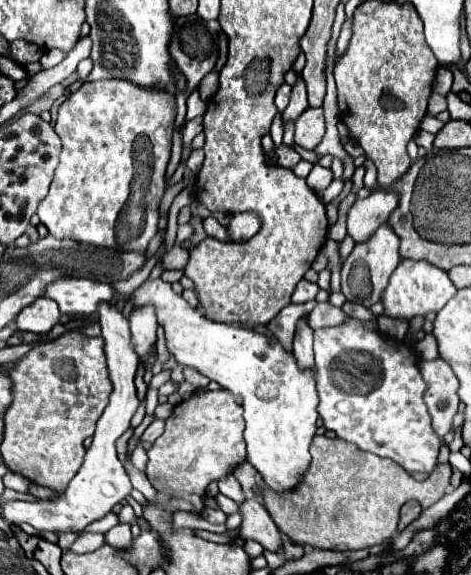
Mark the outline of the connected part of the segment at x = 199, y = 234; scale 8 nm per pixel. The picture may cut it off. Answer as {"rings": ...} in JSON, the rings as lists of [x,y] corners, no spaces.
{"rings":[[[192,217],[190,219],[190,223],[193,226],[194,232],[188,239],[184,240],[181,244],[184,249],[188,250],[198,245],[207,237],[201,219]]]}

